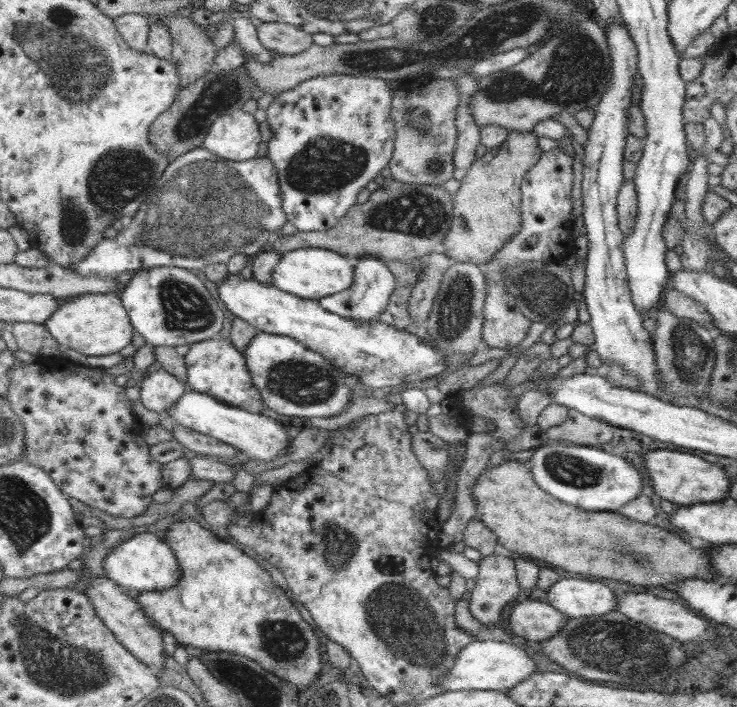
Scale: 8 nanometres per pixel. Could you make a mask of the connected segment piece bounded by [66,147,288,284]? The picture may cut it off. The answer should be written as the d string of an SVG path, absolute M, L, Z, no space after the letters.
M205 147L194 148L168 164L130 224L124 224L114 239L103 238L80 262L66 268L78 276L115 280L130 270L176 266L204 272L213 283L222 282L230 275L226 262L233 254L255 256L271 242L270 232L288 223L278 182L278 171L268 156L228 161Z

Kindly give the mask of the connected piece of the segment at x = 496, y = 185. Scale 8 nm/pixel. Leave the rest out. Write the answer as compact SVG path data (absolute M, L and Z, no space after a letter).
M507 132L506 141L496 149L487 150L481 159L476 159L472 167L467 170L466 177L460 181L460 189L453 196L454 218L450 230L446 233L443 245L444 254L458 262L472 262L484 268L486 262L490 262L496 254L518 231L521 229L520 198L521 183L528 170L536 165L543 151L538 145L538 136L533 132L516 133Z

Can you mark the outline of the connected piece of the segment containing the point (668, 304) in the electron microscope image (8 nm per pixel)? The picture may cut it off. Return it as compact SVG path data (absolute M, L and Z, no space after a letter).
M670 288L670 290L663 292L658 308L667 308L678 318L689 318L696 324L715 332L713 320L706 307L686 296L682 291Z

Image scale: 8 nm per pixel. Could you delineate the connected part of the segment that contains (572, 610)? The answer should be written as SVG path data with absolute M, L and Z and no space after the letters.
M560 578L541 597L566 618L604 615L617 608L612 590L592 578Z

